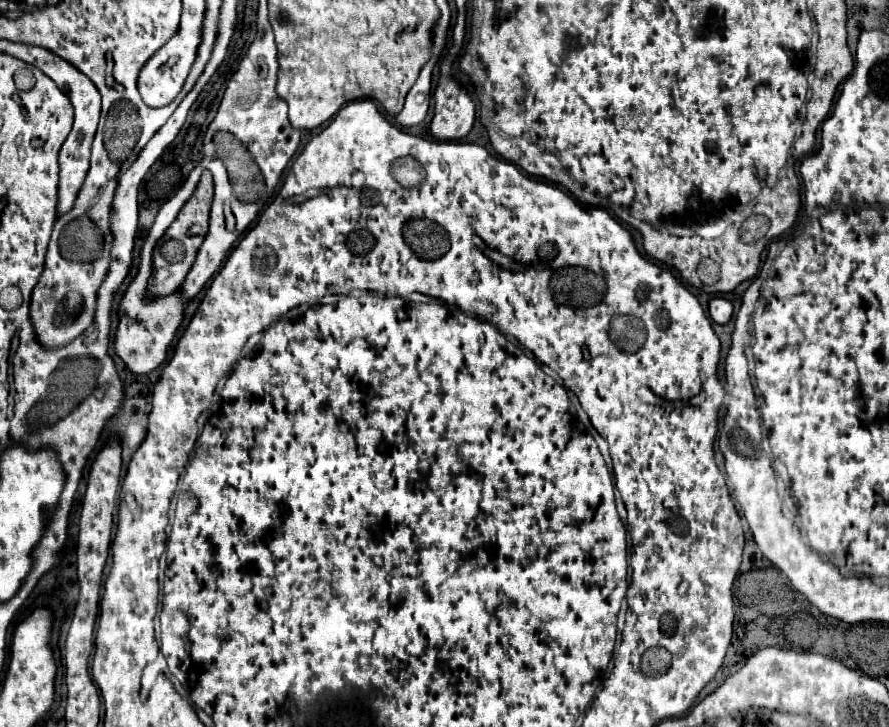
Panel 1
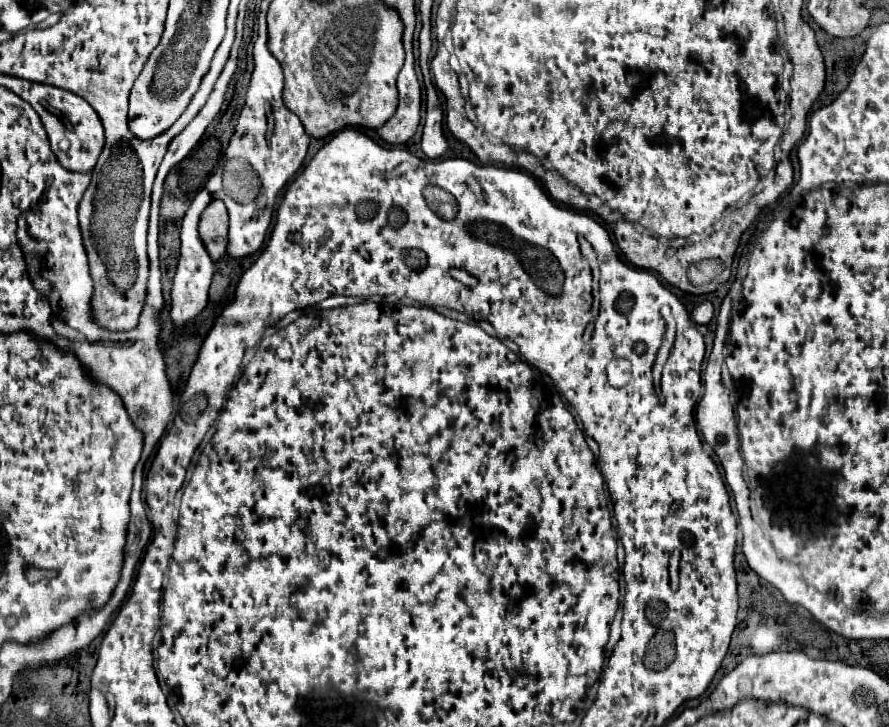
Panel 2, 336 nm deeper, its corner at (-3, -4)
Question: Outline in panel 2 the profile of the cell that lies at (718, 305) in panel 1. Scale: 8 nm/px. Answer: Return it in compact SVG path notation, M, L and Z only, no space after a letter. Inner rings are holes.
M702 301L700 305L696 305L692 311L690 311L690 319L694 323L700 323L700 325L706 325L714 315L714 307L710 301Z

